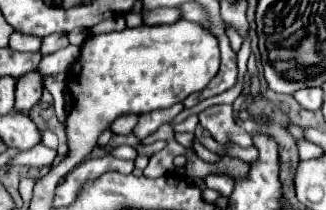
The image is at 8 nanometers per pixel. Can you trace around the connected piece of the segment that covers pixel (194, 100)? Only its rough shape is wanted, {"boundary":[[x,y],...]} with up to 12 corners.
{"boundary":[[229,39],[219,41],[221,69],[203,91],[183,101],[187,109],[237,83],[237,55]]}

